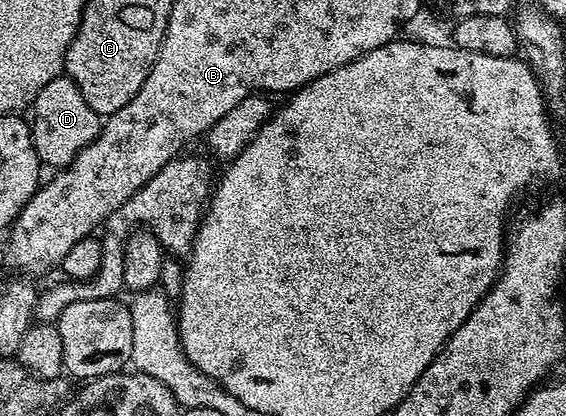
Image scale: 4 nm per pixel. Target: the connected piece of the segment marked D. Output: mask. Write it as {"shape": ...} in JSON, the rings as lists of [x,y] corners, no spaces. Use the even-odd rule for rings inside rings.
{"shape":[[[67,75],[50,79],[46,87],[36,92],[36,98],[30,106],[31,113],[30,124],[34,147],[45,166],[63,167],[67,165],[83,145],[98,136],[102,128],[101,114],[95,113],[90,103],[82,99],[82,91],[78,91],[78,87]]]}

